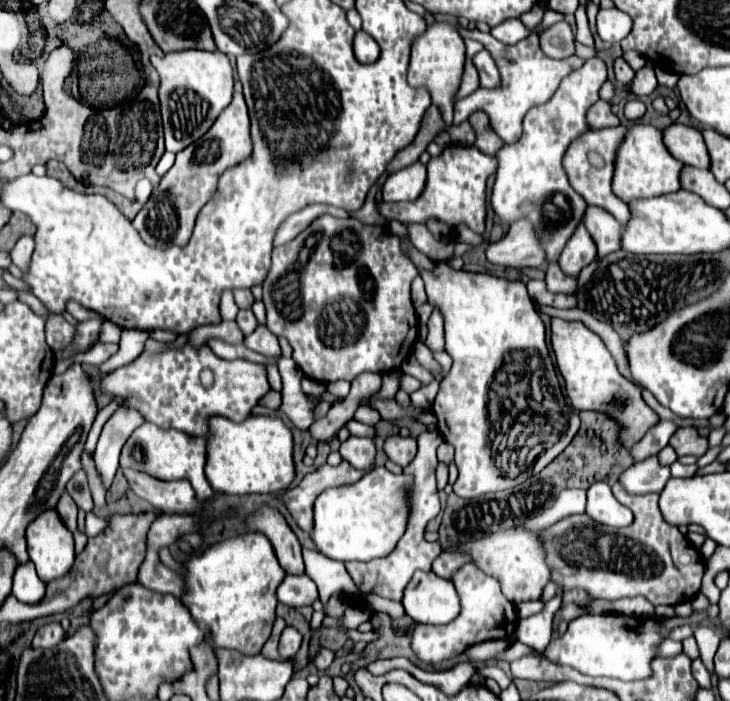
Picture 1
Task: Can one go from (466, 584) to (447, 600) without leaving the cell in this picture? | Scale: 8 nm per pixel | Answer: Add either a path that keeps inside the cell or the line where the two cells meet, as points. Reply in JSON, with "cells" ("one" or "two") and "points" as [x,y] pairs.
{"cells":"two","points":[[415,624],[447,625],[459,617],[461,601],[457,594],[457,589],[451,581]]}

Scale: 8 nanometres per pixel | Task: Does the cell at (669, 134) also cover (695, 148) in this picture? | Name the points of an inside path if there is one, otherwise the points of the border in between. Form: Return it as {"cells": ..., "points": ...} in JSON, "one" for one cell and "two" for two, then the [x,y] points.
{"cells":"one","points":[[689,150]]}

